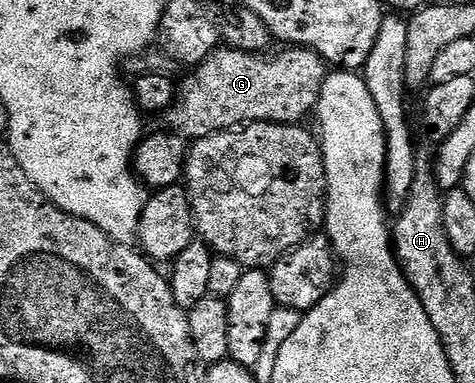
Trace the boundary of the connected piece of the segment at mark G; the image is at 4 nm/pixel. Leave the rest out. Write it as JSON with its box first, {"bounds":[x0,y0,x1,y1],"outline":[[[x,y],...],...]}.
{"bounds":[164,47,328,139],"outline":[[[219,47],[206,60],[193,66],[178,85],[174,105],[166,110],[164,120],[181,137],[197,139],[213,133],[233,131],[256,121],[297,125],[318,108],[320,91],[328,66],[319,53],[305,47],[287,48],[287,53],[270,57]]]}

